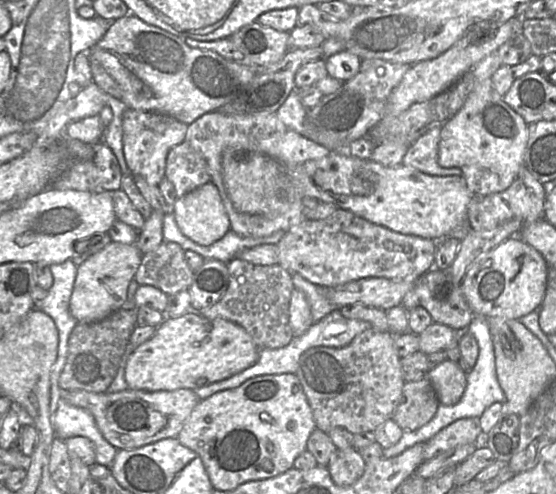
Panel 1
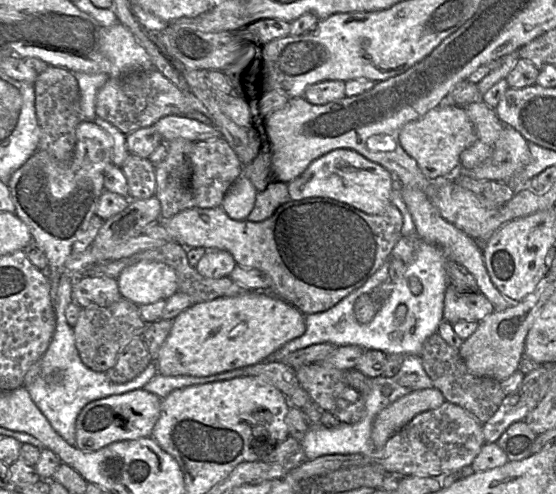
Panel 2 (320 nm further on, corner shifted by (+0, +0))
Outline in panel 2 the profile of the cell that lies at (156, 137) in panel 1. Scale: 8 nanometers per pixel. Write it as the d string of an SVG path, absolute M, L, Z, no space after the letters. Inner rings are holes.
M181 115L162 117L154 124L154 127L161 135L164 143L169 143L175 139L198 142L220 136L214 127Z

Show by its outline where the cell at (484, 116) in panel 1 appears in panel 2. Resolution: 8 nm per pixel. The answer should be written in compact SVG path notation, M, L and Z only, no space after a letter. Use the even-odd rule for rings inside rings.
M443 103L429 110L423 117L404 125L399 135L404 150L416 160L424 175L434 180L450 177L460 167L462 152L477 140L474 124L464 106Z

